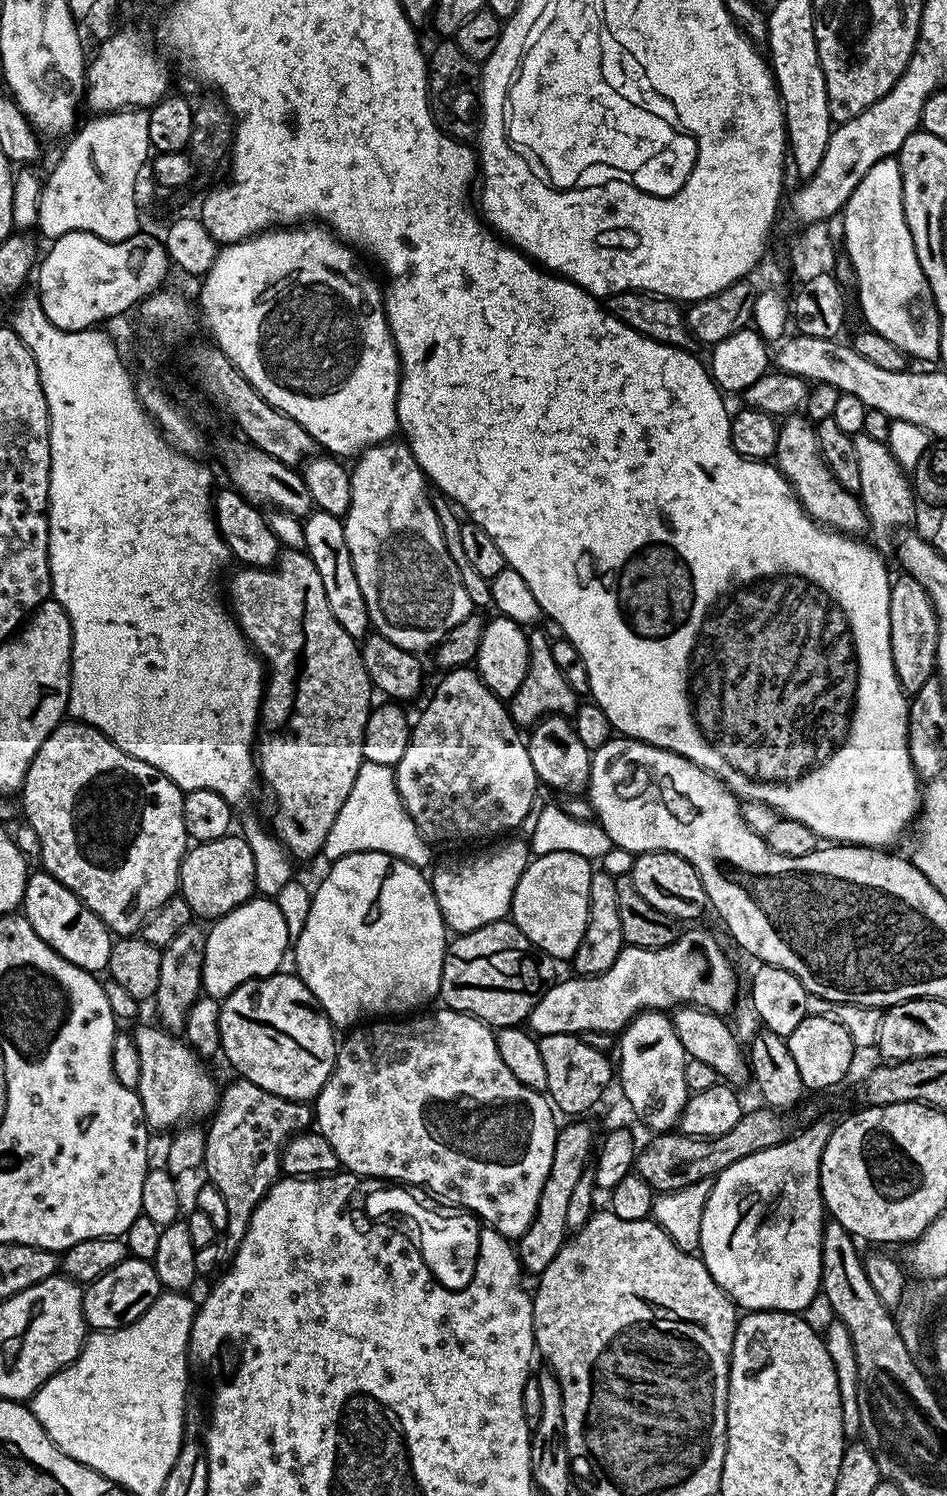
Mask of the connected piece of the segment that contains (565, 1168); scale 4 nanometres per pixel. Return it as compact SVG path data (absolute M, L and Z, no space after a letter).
M584 1118L573 1119L565 1128L563 1125L557 1131L554 1142L554 1162L550 1162L550 1174L546 1174L546 1186L542 1186L542 1194L538 1198L538 1208L530 1226L518 1237L518 1243L515 1245L521 1269L525 1273L544 1272L546 1266L550 1266L550 1262L554 1262L558 1250L564 1245L564 1241L569 1235L566 1209L570 1203L570 1194L574 1190L574 1186L578 1186L578 1178L586 1171L594 1152L592 1128L586 1121L587 1119Z

